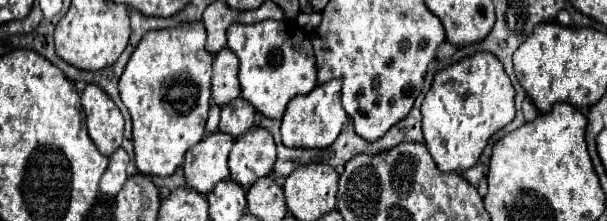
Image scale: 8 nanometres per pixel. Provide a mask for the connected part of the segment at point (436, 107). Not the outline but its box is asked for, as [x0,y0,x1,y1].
[421,52,515,172]

